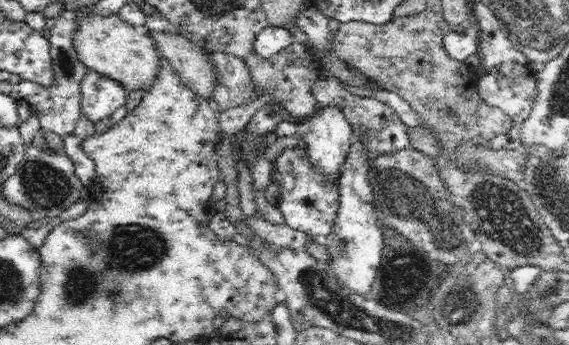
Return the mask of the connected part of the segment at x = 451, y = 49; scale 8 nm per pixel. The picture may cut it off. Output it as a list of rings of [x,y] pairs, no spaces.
[[[473,18],[467,23],[464,34],[458,34],[451,30],[443,39],[443,46],[446,53],[456,61],[463,62],[468,57],[479,54],[479,26]]]

